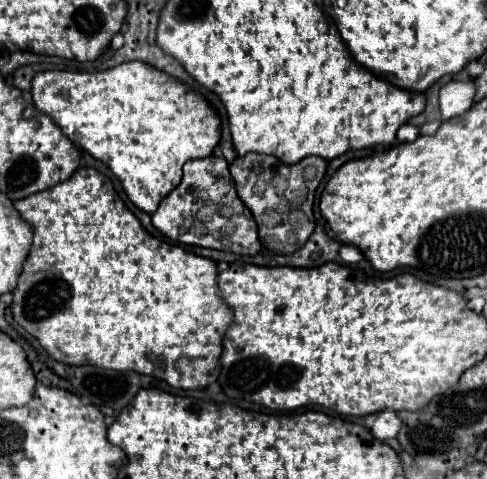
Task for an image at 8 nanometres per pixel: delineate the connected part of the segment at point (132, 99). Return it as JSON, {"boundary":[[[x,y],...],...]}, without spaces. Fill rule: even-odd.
{"boundary":[[[128,61],[98,73],[42,71],[32,81],[32,99],[40,111],[58,123],[72,143],[104,161],[122,181],[130,201],[146,213],[154,213],[160,201],[178,187],[186,161],[208,157],[220,141],[220,115],[216,109],[188,85],[140,61]]]}

